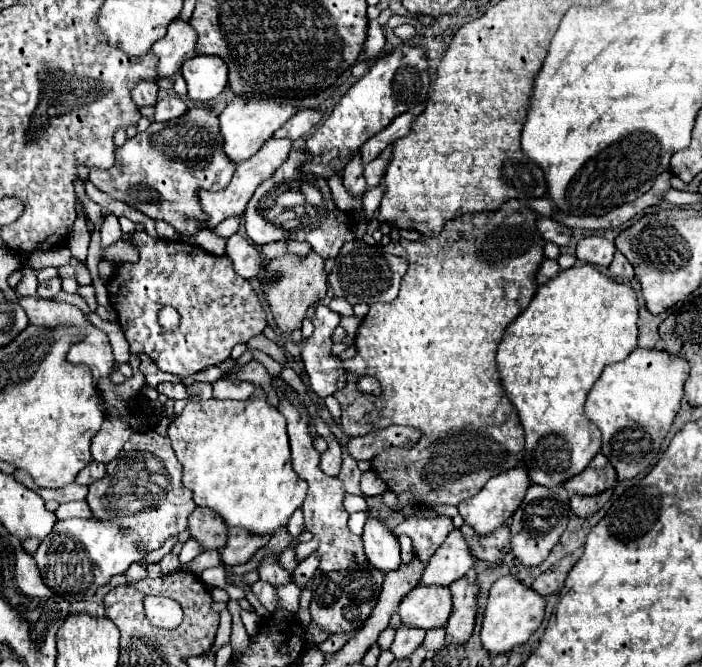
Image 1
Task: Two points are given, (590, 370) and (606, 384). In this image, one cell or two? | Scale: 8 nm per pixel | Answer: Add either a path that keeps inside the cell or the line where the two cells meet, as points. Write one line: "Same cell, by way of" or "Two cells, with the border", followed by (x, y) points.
Two cells, with the border (600, 452), (602, 447), (601, 430), (584, 412), (587, 395), (591, 392), (595, 381), (599, 379), (607, 365), (623, 361), (638, 347)

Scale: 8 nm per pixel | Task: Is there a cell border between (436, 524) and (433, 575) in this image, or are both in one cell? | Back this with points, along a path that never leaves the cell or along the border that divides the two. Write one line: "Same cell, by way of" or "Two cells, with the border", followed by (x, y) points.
Two cells, with the border (426, 564), (433, 556), (433, 553), (437, 551), (443, 544), (443, 541), (449, 536), (449, 533), (456, 529)

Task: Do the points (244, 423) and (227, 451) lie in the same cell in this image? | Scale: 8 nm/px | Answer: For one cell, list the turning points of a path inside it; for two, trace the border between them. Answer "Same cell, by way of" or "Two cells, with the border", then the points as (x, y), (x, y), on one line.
Same cell, by way of (237, 436)

